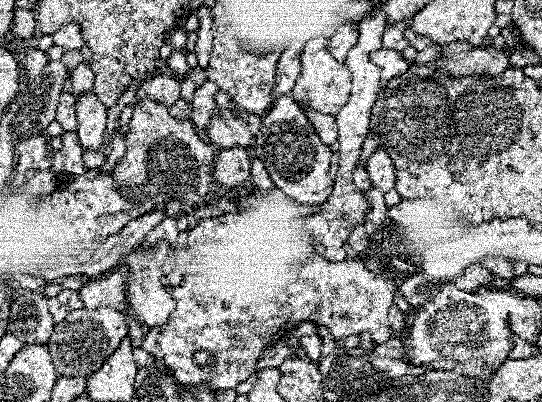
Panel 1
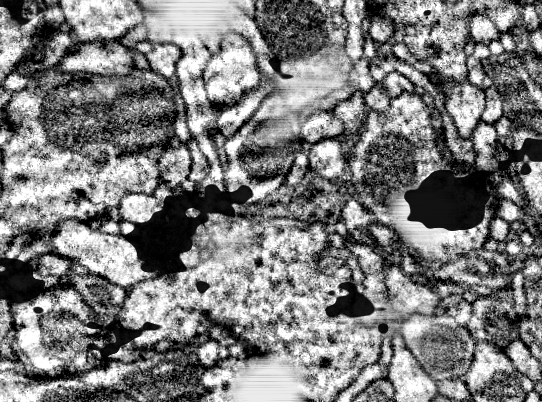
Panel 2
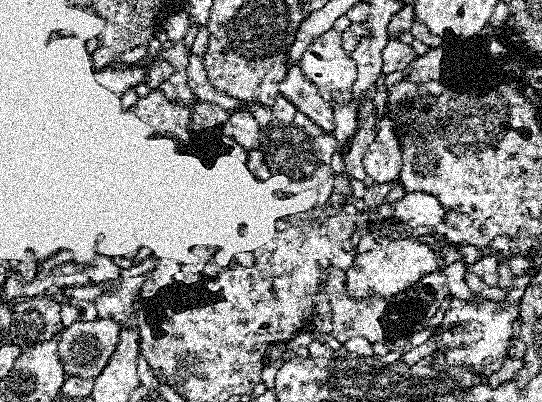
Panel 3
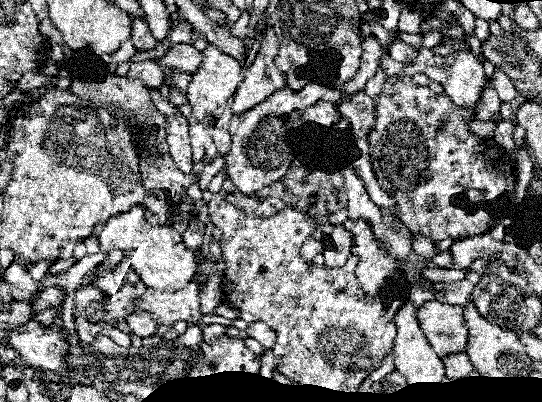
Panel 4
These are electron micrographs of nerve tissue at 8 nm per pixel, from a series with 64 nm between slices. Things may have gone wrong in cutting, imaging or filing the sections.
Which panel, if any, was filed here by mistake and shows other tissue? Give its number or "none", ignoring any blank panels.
none

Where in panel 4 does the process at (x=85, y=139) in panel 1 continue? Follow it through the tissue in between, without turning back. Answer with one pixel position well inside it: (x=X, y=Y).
(x=463, y=76)

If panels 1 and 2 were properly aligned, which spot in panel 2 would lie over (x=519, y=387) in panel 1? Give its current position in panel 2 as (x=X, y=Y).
(x=6, y=392)

